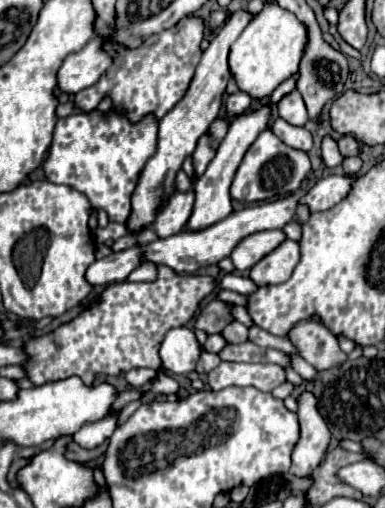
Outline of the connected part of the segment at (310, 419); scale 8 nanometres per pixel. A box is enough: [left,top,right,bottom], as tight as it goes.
[292,392,330,476]

